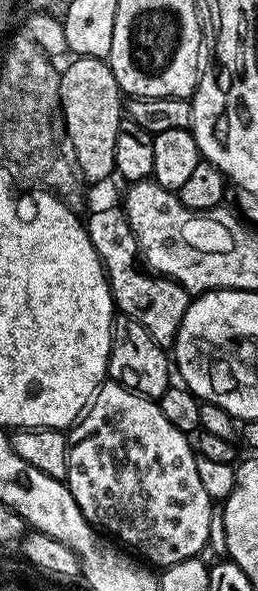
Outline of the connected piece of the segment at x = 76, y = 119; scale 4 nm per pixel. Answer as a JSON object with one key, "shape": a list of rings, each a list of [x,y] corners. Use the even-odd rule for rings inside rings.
{"shape":[[[79,56],[71,61],[58,78],[60,120],[66,123],[69,151],[81,179],[106,180],[115,175],[116,130],[124,118],[124,93],[103,57]]]}

